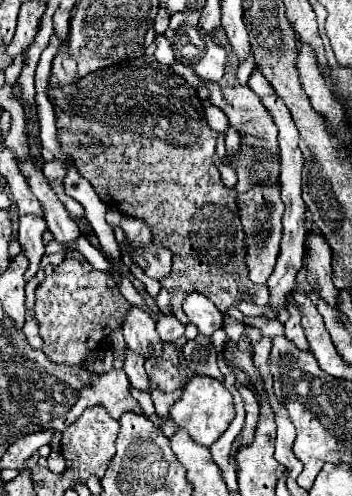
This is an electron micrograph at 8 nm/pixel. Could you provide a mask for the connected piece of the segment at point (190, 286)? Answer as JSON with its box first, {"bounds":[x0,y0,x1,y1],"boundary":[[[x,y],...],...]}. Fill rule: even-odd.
{"bounds":[48,56,268,340],"boundary":[[[140,56],[136,60],[100,68],[90,72],[76,82],[66,86],[52,86],[48,80],[48,98],[56,110],[56,138],[64,154],[70,154],[78,174],[92,184],[100,200],[120,210],[122,214],[142,218],[150,228],[154,240],[162,240],[174,252],[174,268],[162,286],[176,296],[170,308],[174,316],[186,326],[186,340],[198,334],[192,328],[188,316],[182,310],[182,296],[190,292],[206,292],[214,286],[228,290],[228,300],[212,300],[222,312],[230,306],[242,302],[244,294],[252,296],[252,304],[266,306],[268,292],[266,286],[250,284],[244,264],[244,232],[240,224],[240,212],[236,206],[236,190],[230,190],[220,180],[220,168],[214,162],[218,132],[212,132],[206,124],[204,104],[198,100],[196,90],[176,72],[170,72],[168,66],[156,62],[154,56]],[[96,144],[104,144],[106,150],[100,154],[86,152]]]}

